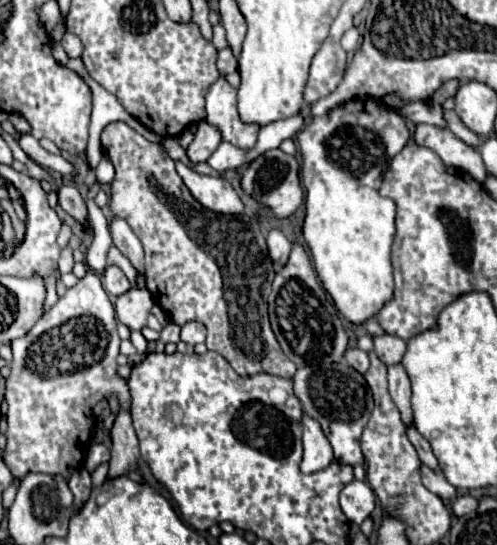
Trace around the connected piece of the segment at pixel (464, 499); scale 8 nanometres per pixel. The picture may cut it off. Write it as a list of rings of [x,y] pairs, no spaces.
[[[462,494],[454,500],[454,514],[456,516],[466,516],[468,512],[478,508],[478,498],[470,496],[470,494]]]

